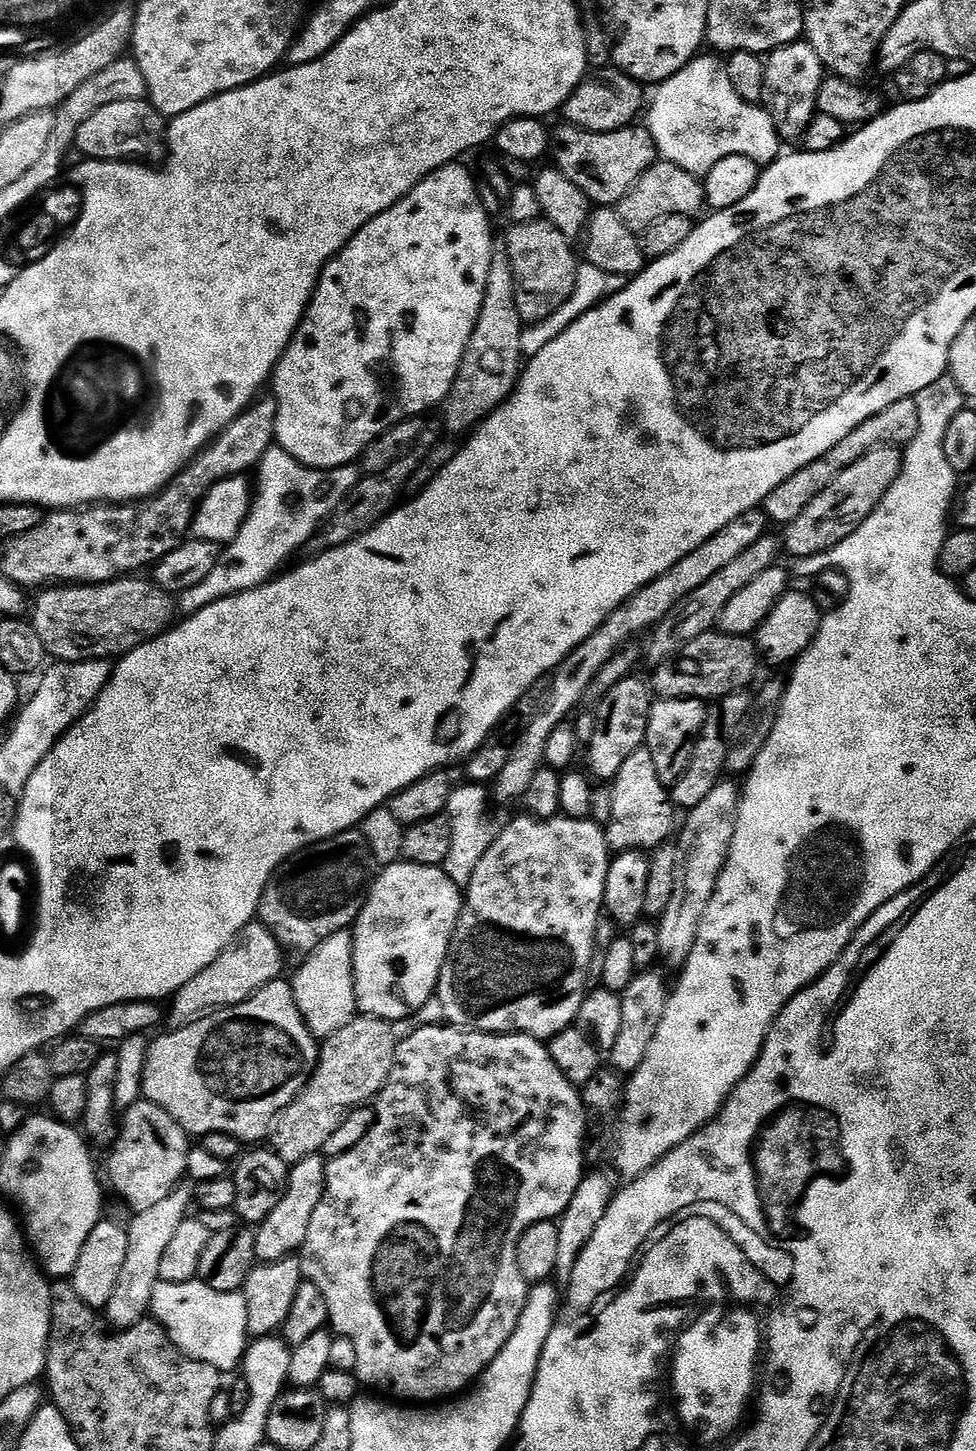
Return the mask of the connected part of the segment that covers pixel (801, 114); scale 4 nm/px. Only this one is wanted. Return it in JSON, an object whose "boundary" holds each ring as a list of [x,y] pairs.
{"boundary":[[[797,42],[767,53],[764,69],[766,70],[766,86],[762,101],[764,111],[770,114],[781,141],[803,141],[804,135],[808,133],[808,127],[818,114],[816,103],[818,90],[826,75],[824,64],[807,42]]]}

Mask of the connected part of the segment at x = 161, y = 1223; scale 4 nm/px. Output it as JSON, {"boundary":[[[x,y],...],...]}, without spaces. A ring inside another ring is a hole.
{"boundary":[[[177,1186],[170,1195],[162,1198],[162,1202],[158,1202],[158,1206],[150,1206],[150,1210],[137,1212],[131,1217],[132,1224],[127,1225],[130,1247],[126,1250],[126,1266],[122,1266],[118,1286],[114,1286],[114,1298],[110,1298],[106,1309],[107,1323],[113,1329],[123,1330],[134,1326],[151,1313],[154,1286],[161,1283],[162,1254],[174,1238],[178,1226],[182,1226],[189,1215],[188,1207],[191,1209],[194,1204],[193,1189],[184,1187]]]}

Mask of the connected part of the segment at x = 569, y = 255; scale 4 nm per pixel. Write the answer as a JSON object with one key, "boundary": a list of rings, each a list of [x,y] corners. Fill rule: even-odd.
{"boundary":[[[544,218],[529,224],[512,224],[509,229],[506,251],[514,270],[518,314],[525,325],[541,324],[574,294],[577,249],[575,252],[573,241]]]}

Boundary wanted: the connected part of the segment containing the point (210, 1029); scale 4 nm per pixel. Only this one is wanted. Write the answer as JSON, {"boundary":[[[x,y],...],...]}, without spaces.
{"boundary":[[[287,979],[271,980],[249,1000],[214,1013],[194,1026],[172,1028],[148,1045],[144,1067],[143,1099],[166,1110],[192,1138],[230,1134],[234,1139],[260,1140],[272,1131],[276,1116],[308,1085],[320,1060],[321,1045],[298,1010],[294,990]]]}

